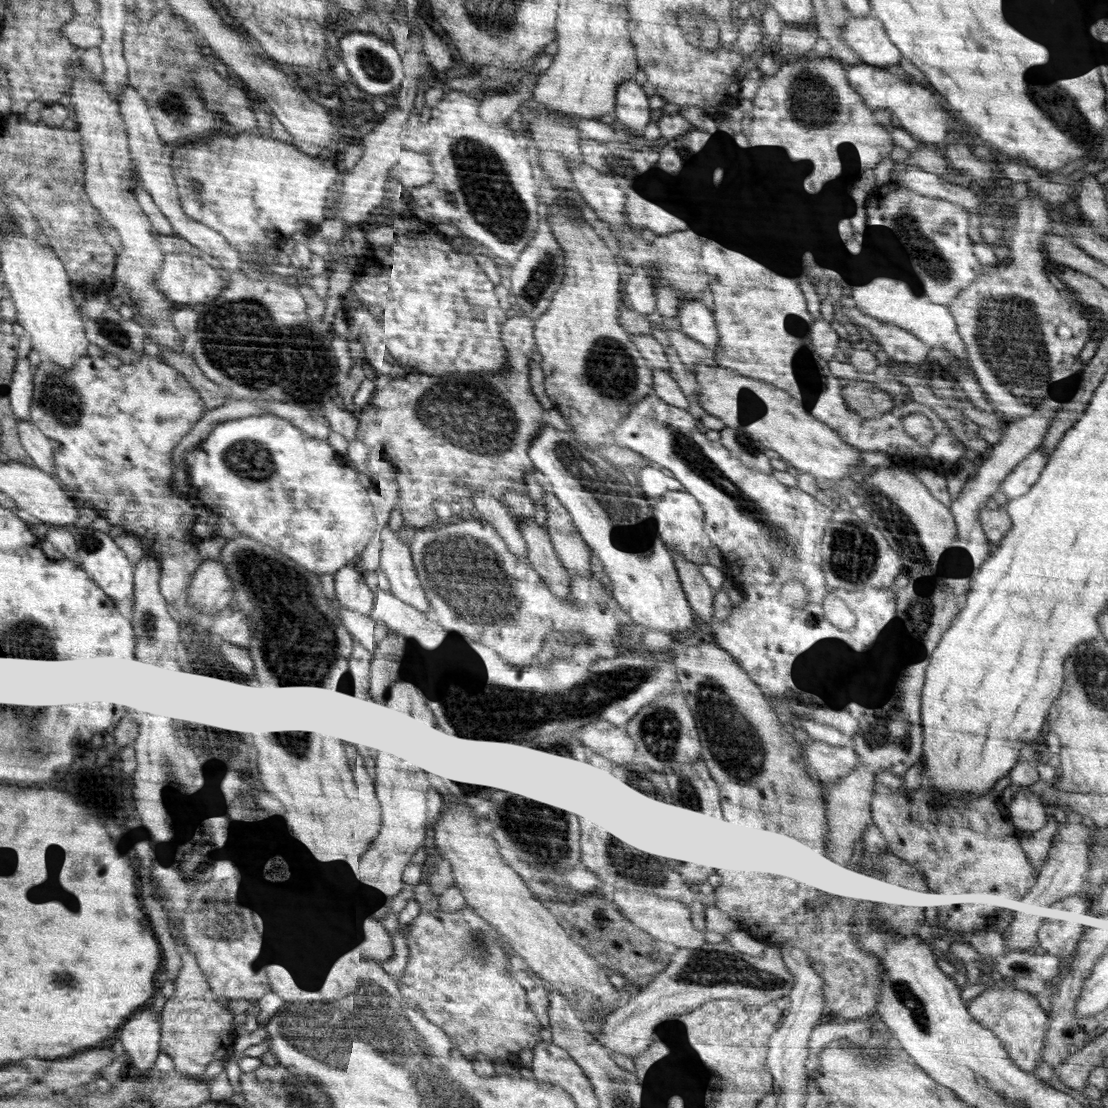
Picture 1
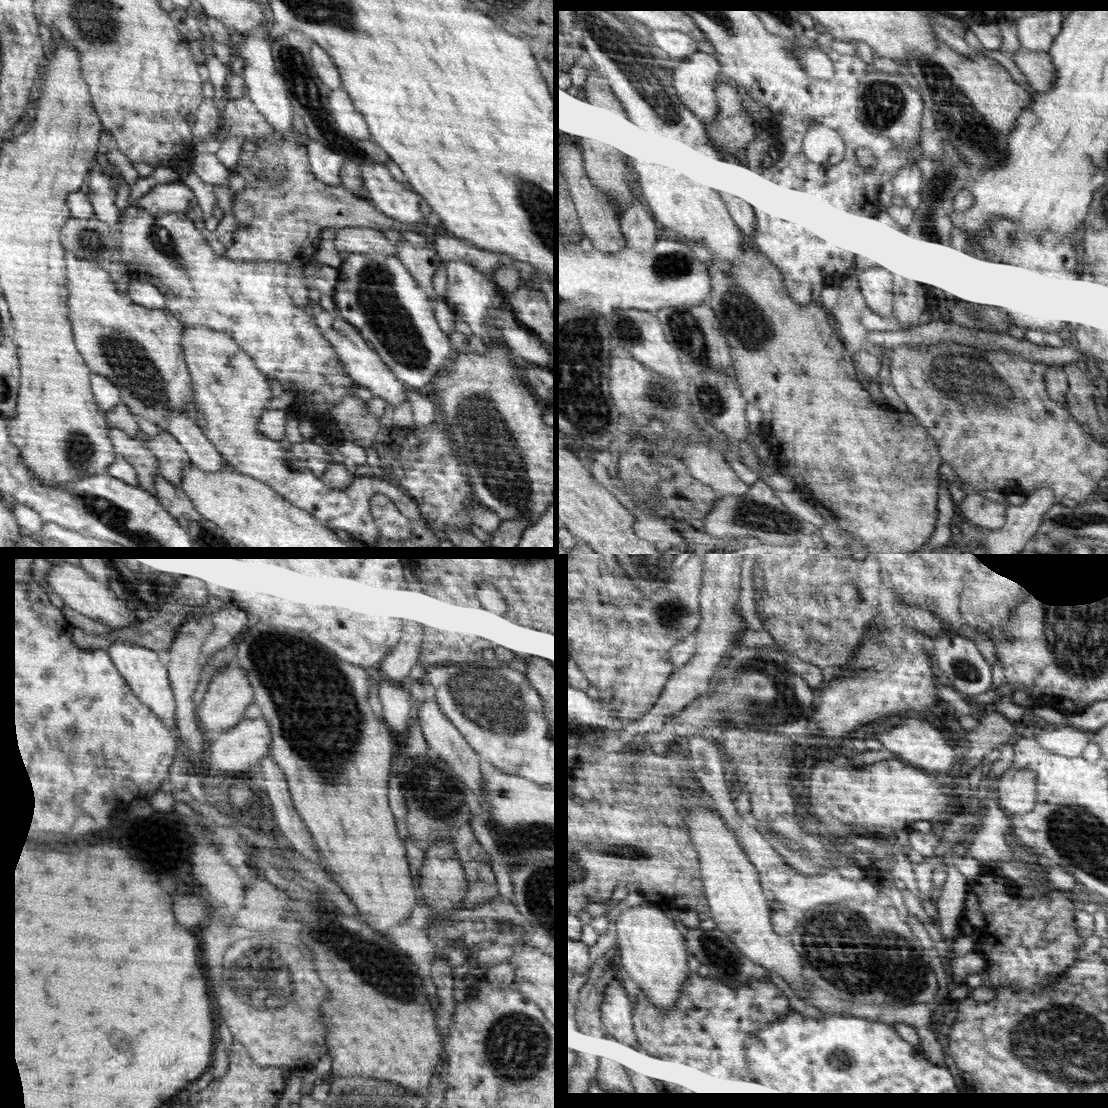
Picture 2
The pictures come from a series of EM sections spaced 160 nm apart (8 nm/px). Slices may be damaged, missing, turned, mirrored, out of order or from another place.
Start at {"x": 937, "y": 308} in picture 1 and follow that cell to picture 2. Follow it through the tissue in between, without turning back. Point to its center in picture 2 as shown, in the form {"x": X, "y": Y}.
{"x": 361, "y": 362}

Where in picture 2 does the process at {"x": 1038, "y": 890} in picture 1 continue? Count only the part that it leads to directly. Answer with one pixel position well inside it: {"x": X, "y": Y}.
{"x": 1023, "y": 522}

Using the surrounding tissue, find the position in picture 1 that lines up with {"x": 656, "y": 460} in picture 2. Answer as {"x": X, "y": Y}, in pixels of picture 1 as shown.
{"x": 625, "y": 917}

